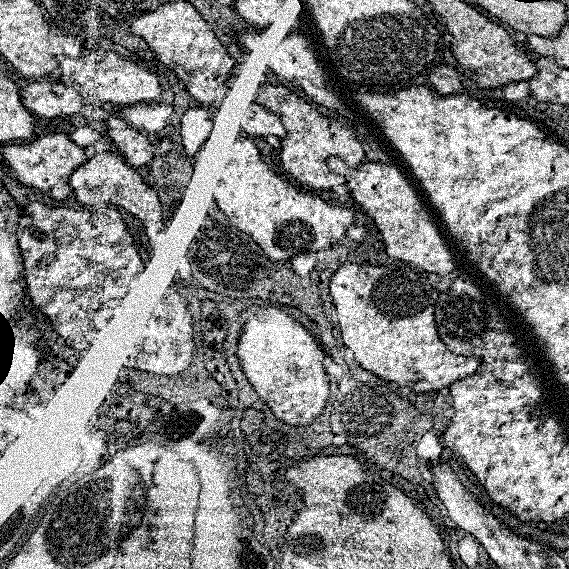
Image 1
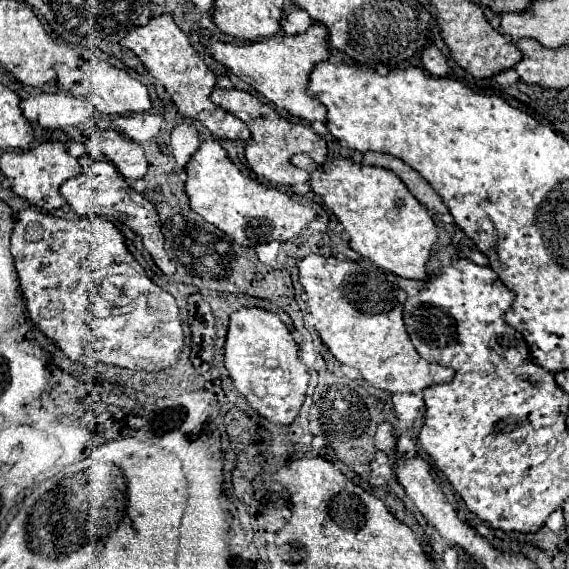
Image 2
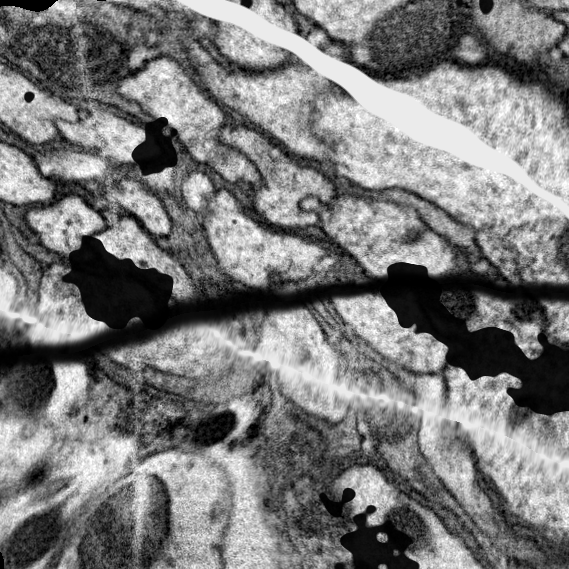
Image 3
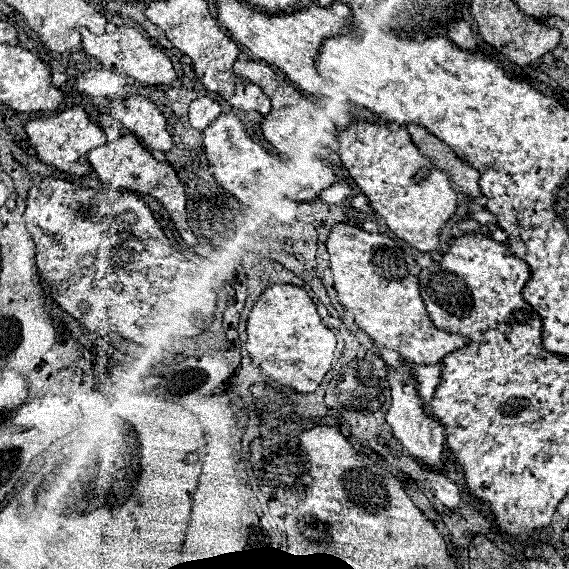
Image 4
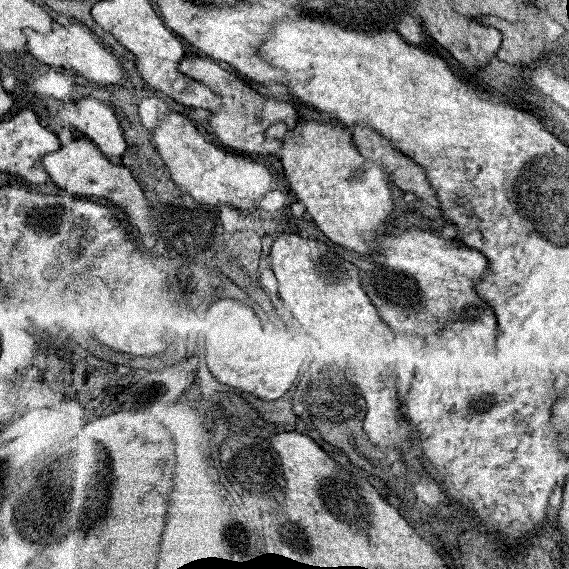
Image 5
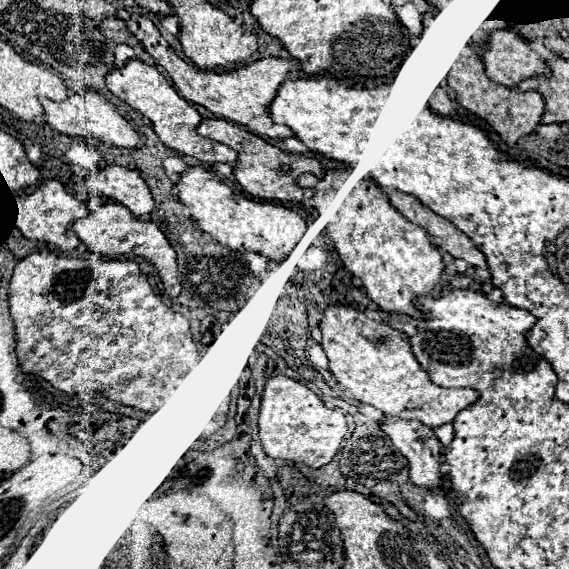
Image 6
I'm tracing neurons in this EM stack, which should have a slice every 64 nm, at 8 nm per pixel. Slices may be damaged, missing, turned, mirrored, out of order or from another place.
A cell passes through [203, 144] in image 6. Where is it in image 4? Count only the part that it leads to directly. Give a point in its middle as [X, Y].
[186, 20]

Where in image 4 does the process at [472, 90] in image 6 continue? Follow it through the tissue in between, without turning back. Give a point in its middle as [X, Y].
[521, 38]

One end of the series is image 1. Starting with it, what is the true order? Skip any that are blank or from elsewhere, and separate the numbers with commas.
1, 2, 3, 4, 5, 6

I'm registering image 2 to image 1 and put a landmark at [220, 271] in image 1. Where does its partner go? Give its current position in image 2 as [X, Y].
[199, 266]

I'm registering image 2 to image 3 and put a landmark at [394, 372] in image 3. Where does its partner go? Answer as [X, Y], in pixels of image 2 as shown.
[370, 390]

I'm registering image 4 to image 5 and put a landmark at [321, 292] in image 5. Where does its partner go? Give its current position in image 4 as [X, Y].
[375, 284]

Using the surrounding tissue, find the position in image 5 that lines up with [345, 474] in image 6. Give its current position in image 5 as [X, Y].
[296, 414]

